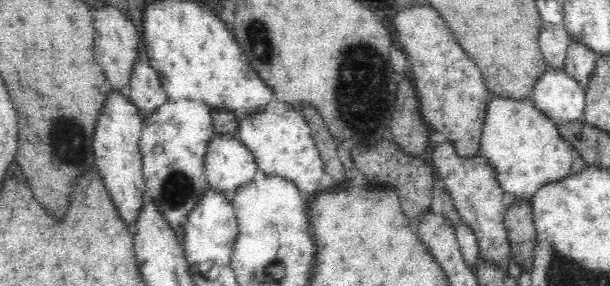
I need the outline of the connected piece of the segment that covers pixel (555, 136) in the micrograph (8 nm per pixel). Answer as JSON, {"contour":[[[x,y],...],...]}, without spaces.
{"contour":[[[493,96],[487,102],[480,153],[495,168],[506,198],[531,200],[533,193],[549,181],[569,174],[576,153],[573,145],[559,131],[558,125],[543,114],[532,99]]]}

